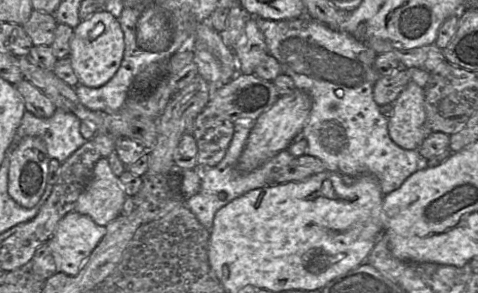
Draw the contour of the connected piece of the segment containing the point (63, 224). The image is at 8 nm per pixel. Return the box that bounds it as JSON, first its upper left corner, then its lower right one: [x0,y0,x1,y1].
[49,211,106,276]

